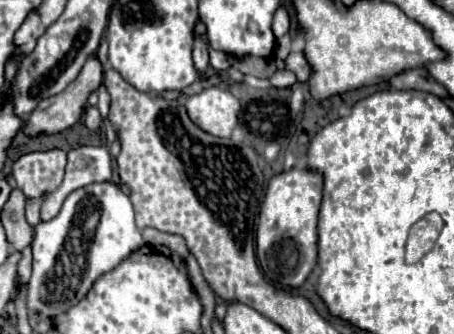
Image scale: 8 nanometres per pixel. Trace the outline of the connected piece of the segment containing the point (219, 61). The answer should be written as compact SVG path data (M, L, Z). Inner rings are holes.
M209 47L209 57L211 57L211 67L215 71L227 71L231 67L231 61L223 51L215 51L213 47Z

